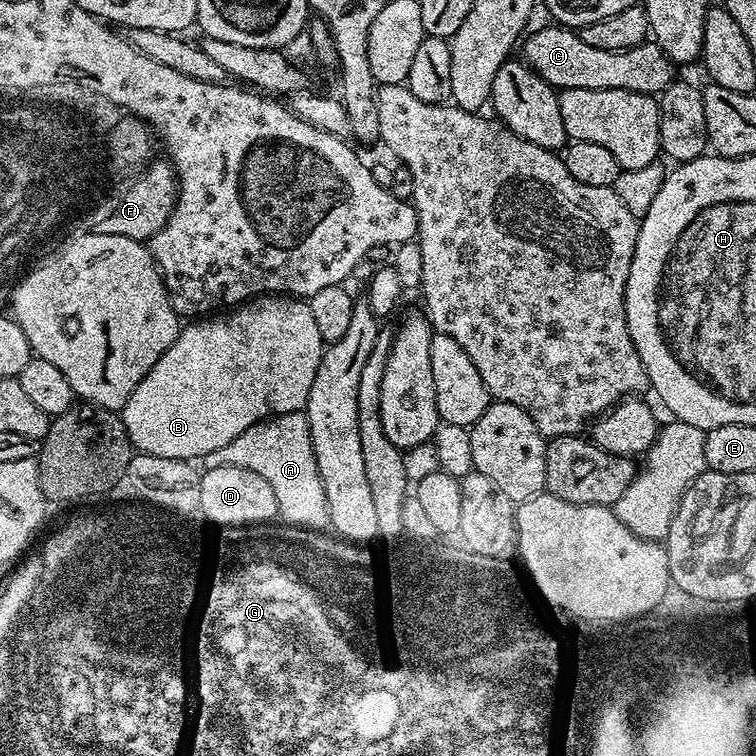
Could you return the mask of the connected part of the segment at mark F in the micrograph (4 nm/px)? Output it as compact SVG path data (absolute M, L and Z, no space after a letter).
M153 159L149 166L141 167L141 172L129 175L128 179L120 181L103 198L97 199L91 205L91 231L98 234L118 234L126 238L134 238L141 242L152 239L153 234L160 230L170 218L172 208L176 204L176 173L167 159Z

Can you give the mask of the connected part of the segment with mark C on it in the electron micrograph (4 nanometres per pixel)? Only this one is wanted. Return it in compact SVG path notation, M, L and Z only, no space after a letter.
M563 26L551 27L527 33L523 41L525 44L522 60L554 89L630 90L631 92L659 94L673 83L672 59L654 42L645 42L621 52L597 50L587 42L582 42L580 35L573 29Z

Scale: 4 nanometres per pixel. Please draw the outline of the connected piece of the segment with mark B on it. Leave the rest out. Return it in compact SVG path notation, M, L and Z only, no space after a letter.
M265 294L259 298L253 298L231 310L221 311L219 314L209 315L207 318L196 318L185 323L177 334L176 340L164 353L158 362L144 377L142 382L130 394L130 398L124 403L122 409L122 419L124 429L128 431L128 437L133 449L137 453L145 452L154 454L158 458L178 458L179 460L195 461L214 450L222 450L238 434L250 430L260 420L267 420L269 416L281 416L287 412L299 412L308 403L310 385L314 383L314 374L318 374L318 366L322 362L322 354L326 347L326 342L322 334L318 334L318 325L314 322L314 317L310 315L310 306L300 298L289 298L284 294Z

